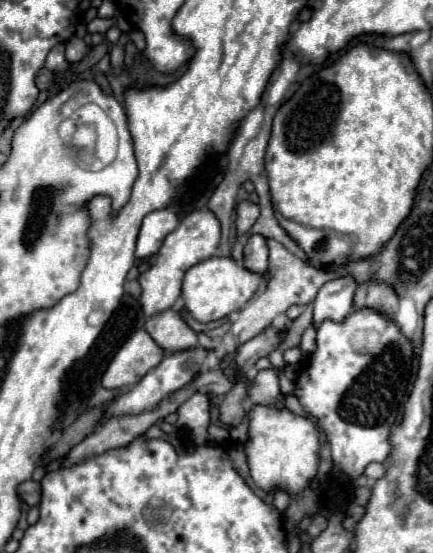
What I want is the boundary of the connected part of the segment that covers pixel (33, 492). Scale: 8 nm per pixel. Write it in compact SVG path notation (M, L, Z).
M27 480L27 482L19 484L17 492L19 492L19 498L21 498L25 504L29 504L29 506L37 506L39 500L41 500L41 486L39 486L39 482Z

